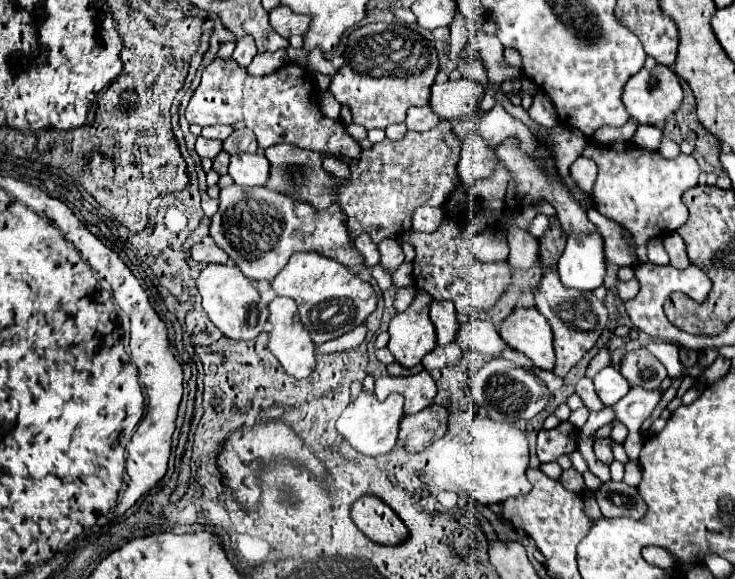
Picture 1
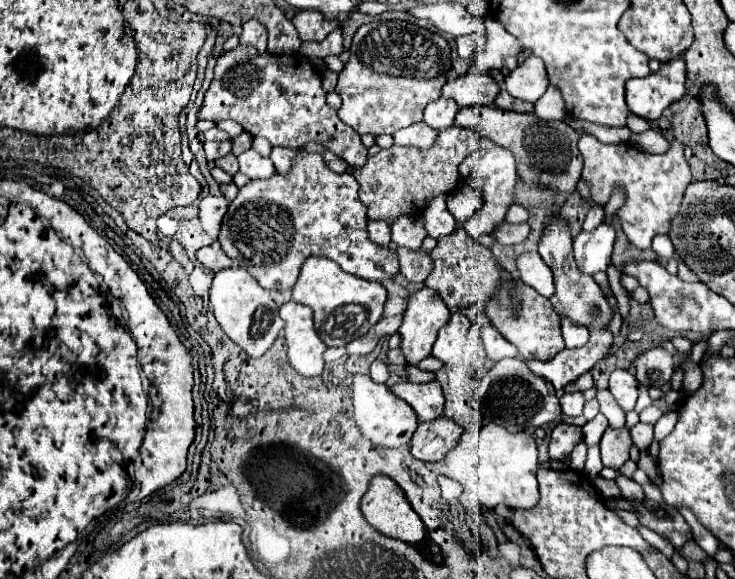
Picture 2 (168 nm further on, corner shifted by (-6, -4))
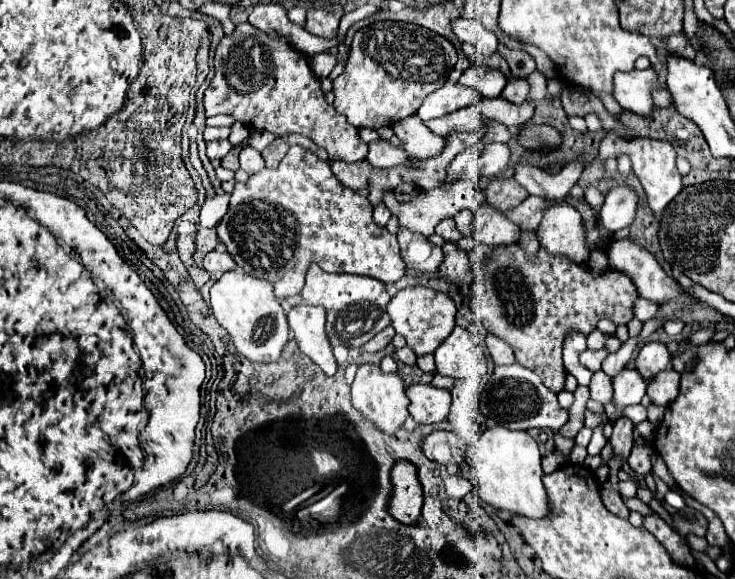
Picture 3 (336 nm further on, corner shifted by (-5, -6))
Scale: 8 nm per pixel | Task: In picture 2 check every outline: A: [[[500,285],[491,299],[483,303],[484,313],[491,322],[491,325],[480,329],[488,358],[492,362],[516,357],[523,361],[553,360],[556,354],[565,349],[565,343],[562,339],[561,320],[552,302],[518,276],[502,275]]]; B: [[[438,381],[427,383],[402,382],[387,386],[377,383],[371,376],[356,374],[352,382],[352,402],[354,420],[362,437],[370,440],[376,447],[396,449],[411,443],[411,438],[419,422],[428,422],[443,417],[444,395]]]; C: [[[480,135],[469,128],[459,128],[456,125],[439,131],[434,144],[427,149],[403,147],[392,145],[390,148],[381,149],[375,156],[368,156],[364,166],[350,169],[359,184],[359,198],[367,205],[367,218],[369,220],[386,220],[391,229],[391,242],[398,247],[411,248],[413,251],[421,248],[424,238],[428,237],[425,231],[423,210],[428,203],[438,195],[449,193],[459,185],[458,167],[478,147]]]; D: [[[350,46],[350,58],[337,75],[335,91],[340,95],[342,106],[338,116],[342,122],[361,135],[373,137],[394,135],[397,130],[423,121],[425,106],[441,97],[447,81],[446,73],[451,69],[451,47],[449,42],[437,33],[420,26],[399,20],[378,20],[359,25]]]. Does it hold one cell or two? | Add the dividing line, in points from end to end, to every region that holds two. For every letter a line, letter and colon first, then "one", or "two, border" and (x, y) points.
A: two, border (490, 325), (495, 327), (515, 347), (519, 356)
B: two, border (391, 387), (390, 389), (409, 405), (419, 421)
C: two, border (422, 212), (400, 215), (391, 225)
D: one

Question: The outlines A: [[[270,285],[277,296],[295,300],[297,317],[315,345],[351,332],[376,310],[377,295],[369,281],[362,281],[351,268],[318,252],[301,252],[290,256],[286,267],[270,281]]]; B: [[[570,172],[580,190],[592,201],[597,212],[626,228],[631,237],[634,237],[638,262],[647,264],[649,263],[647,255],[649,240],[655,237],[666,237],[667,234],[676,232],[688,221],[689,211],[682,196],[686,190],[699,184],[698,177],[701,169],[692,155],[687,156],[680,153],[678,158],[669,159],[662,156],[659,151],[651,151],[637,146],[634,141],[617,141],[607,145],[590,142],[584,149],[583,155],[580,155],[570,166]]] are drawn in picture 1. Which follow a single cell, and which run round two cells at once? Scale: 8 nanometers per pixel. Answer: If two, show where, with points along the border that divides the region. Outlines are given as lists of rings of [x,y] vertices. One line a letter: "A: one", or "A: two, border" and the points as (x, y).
A: one
B: two, border (582, 155), (589, 157), (596, 166), (590, 199)

